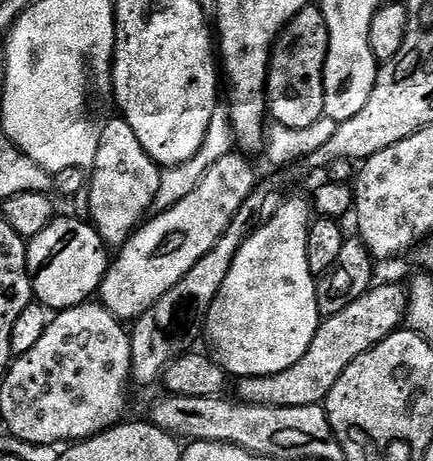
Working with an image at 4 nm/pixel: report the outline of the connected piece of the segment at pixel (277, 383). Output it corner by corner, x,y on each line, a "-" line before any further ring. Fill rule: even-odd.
380,284
371,287
346,310
323,319
308,352
296,365
280,374
243,377
237,383
237,397
243,403
268,407
321,405
351,362
397,331
405,319
409,308
407,289
398,284

